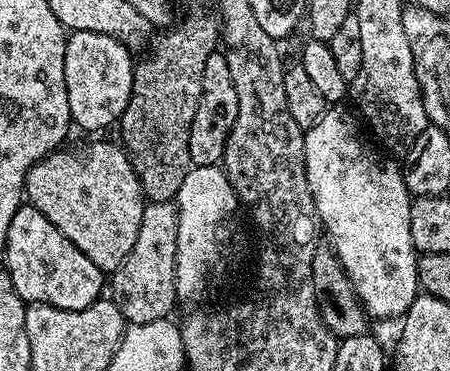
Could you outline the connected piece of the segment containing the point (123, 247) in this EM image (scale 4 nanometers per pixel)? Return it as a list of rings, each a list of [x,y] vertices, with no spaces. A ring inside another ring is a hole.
[[[90,143],[79,151],[56,150],[32,165],[24,188],[29,206],[44,213],[104,273],[113,273],[132,253],[144,206],[142,186],[126,148],[114,143]]]

